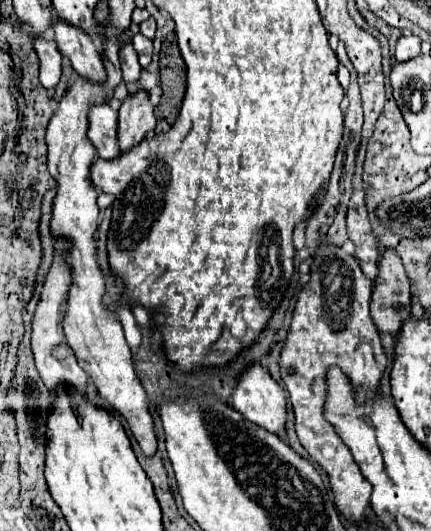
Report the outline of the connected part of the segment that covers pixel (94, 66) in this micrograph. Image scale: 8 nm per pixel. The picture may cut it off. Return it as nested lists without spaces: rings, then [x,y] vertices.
[[[54,18],[52,26],[58,50],[62,56],[66,56],[72,62],[72,68],[84,78],[102,82],[106,78],[106,72],[102,66],[100,52],[92,44],[90,36],[60,18]]]

